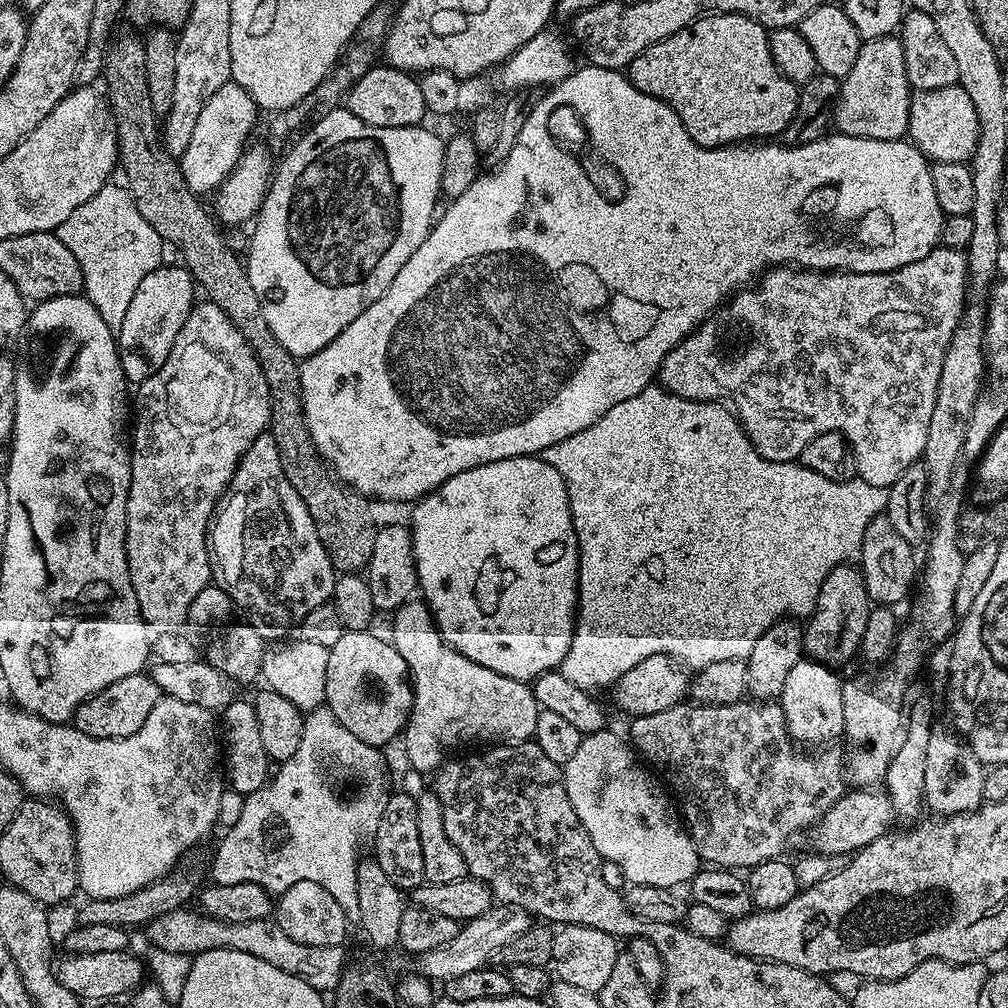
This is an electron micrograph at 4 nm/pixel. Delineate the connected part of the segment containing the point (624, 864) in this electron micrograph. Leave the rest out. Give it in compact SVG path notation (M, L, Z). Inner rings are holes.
M611 730L587 733L578 746L578 751L574 753L574 758L562 765L562 771L566 794L570 794L570 806L574 806L574 814L578 814L582 826L586 826L586 834L590 834L590 842L594 842L594 850L598 850L604 860L616 863L629 885L645 884L676 890L681 887L679 884L687 885L696 877L702 861L696 853L692 835L678 815L669 793L641 763L625 737L623 740L618 733Z

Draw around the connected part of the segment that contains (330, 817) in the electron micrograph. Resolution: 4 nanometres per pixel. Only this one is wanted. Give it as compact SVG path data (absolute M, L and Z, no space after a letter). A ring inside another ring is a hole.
M326 706L318 707L307 713L302 726L302 742L298 742L298 750L290 754L281 763L278 775L271 777L268 783L258 791L243 797L244 805L236 816L236 821L228 828L228 833L220 840L216 848L216 857L212 860L212 884L234 886L234 882L254 882L267 892L279 894L294 886L294 882L318 882L322 890L330 890L334 894L334 902L342 906L345 916L359 917L358 906L358 874L360 859L358 848L361 840L373 843L376 839L379 823L382 822L383 811L394 790L390 776L390 766L381 747L362 742L337 721ZM334 758L339 764L354 770L360 777L364 788L357 794L354 811L351 806L342 802L334 789L328 785L324 777L324 760Z

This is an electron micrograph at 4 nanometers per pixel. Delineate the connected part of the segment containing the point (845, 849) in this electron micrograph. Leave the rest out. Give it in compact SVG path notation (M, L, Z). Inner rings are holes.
M878 788L845 791L844 796L838 798L838 802L834 802L834 806L830 806L830 810L826 810L824 817L811 829L811 851L822 856L847 857L884 836L893 822L892 807L885 791Z

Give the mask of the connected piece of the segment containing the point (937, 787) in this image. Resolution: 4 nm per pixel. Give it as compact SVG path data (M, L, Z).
M933 727L930 743L926 749L926 786L924 803L929 813L940 818L960 816L964 812L973 812L985 803L984 777L985 765L970 750L963 739L951 727Z

